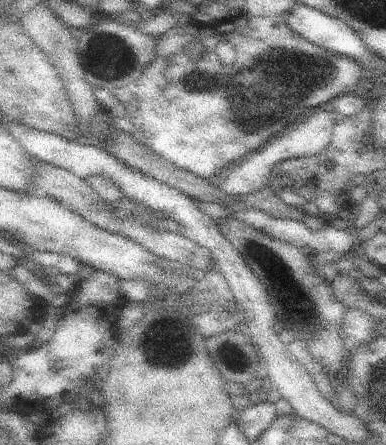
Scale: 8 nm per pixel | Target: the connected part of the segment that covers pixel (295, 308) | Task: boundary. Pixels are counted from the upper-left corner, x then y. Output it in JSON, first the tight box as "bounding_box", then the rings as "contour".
{"bounding_box":[215,217,351,387],"contour":[[[224,217],[215,221],[270,296],[278,320],[284,322],[284,328],[294,332],[296,338],[308,342],[310,352],[307,354],[314,356],[318,369],[328,376],[331,386],[334,387],[333,382],[349,367],[351,358],[341,338],[343,315],[347,309],[336,299],[332,284],[324,276],[315,275],[313,255],[303,253],[300,246],[280,242],[236,218]]]}

